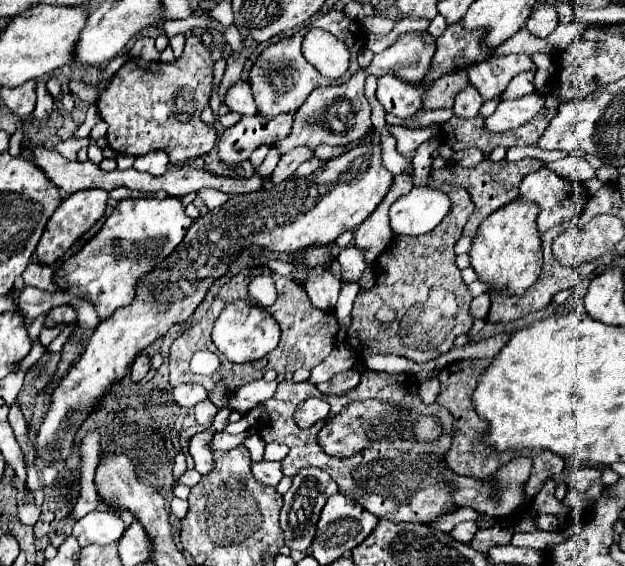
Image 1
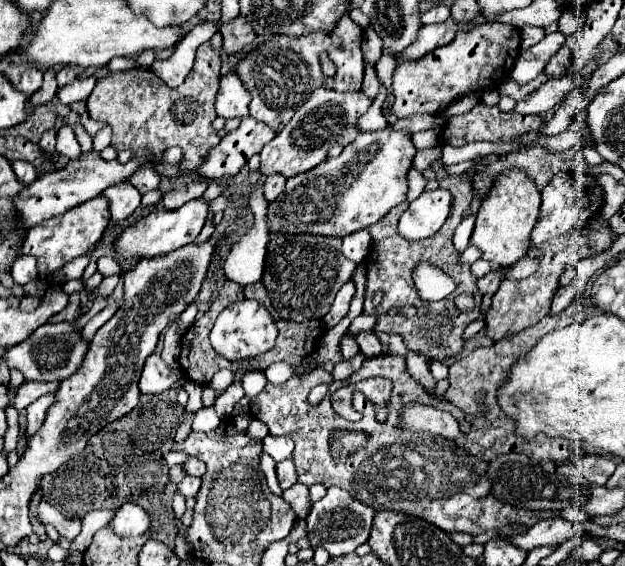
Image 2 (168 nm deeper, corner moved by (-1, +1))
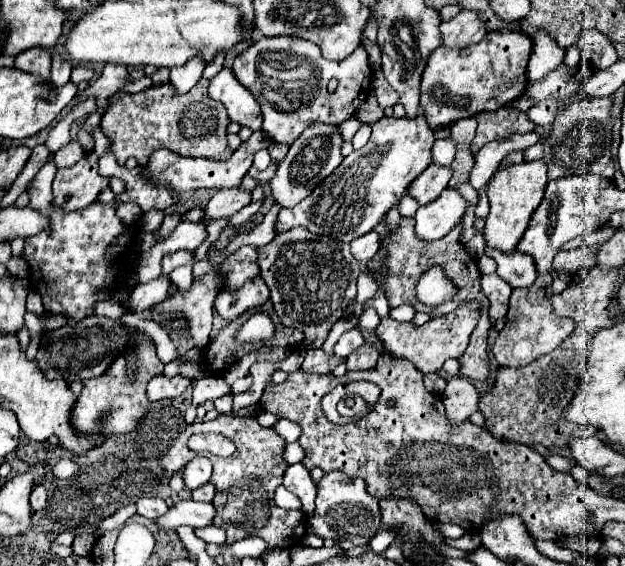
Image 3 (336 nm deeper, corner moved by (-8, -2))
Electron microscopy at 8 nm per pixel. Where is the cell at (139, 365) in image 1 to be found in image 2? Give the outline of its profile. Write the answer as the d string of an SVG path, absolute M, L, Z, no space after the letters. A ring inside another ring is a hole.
M155 352L145 362L139 390L141 390L141 394L161 394L169 388L177 388L179 384L185 384L185 380L187 378L185 378L183 370L179 370L175 366L167 366L165 360L159 356L159 352Z

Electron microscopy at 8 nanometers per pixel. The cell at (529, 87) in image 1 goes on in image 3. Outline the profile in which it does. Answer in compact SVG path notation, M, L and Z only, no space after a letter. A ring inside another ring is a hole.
M534 33L532 41L534 49L526 69L526 77L528 81L538 81L544 79L548 71L554 71L558 65L562 65L566 49L562 49L552 37L546 37L546 33Z

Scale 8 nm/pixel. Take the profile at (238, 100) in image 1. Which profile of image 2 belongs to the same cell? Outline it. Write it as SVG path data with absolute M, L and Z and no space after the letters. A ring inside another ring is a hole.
M229 72L223 74L219 78L219 92L217 92L217 100L215 100L215 108L217 108L217 116L221 118L245 118L249 116L249 106L251 102L251 94L245 90L245 86L241 84L241 80Z

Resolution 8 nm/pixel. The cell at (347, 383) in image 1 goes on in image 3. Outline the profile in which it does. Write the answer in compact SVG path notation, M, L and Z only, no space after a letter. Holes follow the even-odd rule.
M362 345L360 349L356 349L348 359L346 359L346 367L348 371L360 371L360 369L372 369L376 365L378 359L378 351L372 345Z

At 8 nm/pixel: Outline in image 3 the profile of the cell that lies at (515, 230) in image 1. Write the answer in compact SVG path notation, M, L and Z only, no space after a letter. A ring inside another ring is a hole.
M530 161L530 163L518 163L510 165L504 171L496 171L494 177L488 183L488 199L490 199L490 213L486 217L484 225L484 239L486 247L498 249L502 253L516 251L516 245L520 243L524 231L528 229L528 223L532 219L532 213L540 205L546 189L546 167L544 161Z

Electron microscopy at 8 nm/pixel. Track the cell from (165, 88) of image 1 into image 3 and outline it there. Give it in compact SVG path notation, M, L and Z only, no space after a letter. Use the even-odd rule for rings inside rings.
M202 77L186 95L176 95L170 83L152 85L140 93L122 93L110 101L100 127L104 135L112 139L112 153L120 165L124 165L128 157L136 157L138 163L144 165L148 155L160 147L186 157L228 159L232 155L226 143L228 123L224 105L208 97L208 79Z

